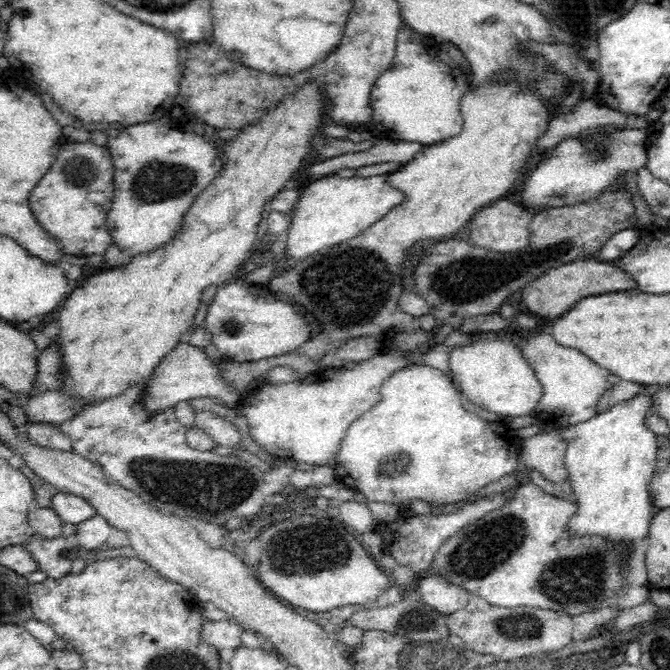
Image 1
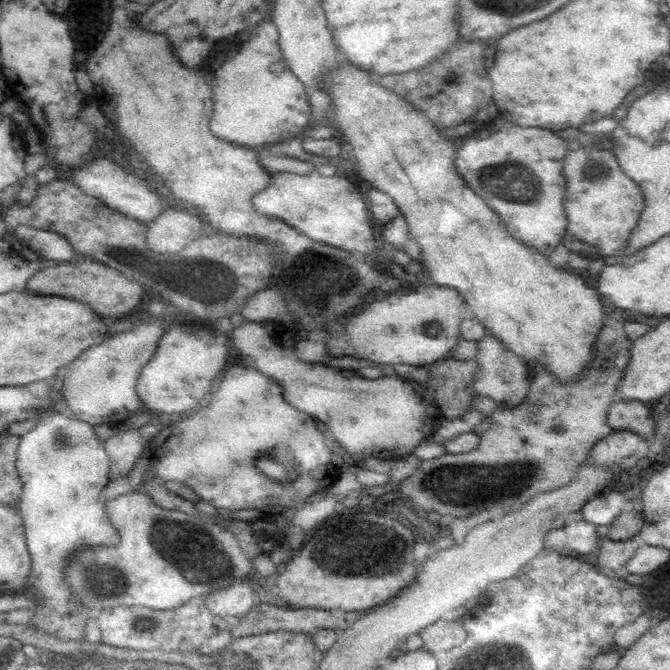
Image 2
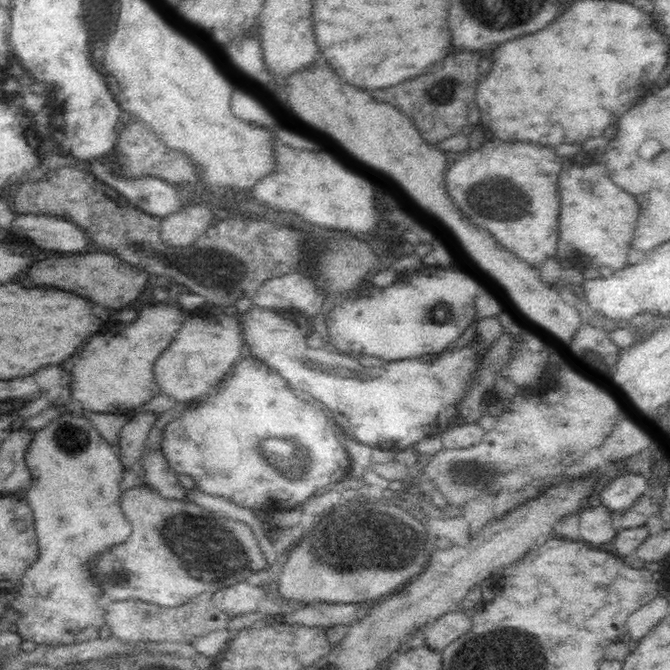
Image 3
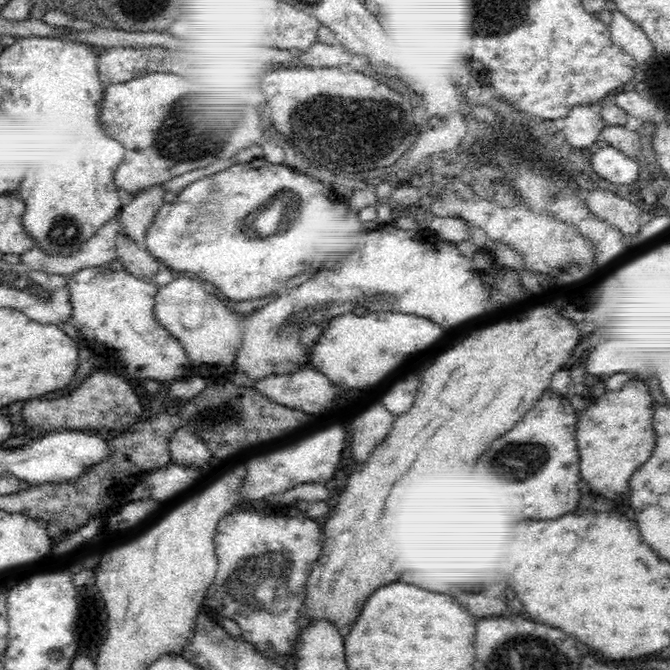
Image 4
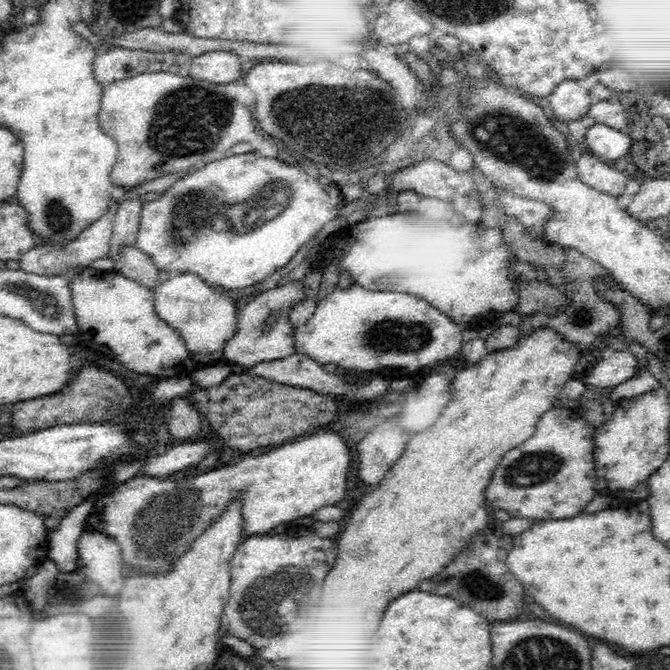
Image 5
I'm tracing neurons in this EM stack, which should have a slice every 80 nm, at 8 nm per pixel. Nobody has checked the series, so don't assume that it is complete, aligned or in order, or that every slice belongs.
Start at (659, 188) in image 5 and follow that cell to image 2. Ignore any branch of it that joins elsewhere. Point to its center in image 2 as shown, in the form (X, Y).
(625, 415)

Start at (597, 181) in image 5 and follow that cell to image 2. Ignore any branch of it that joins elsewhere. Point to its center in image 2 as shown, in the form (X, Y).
(619, 445)

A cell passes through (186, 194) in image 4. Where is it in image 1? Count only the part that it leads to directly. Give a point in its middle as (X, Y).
(418, 444)

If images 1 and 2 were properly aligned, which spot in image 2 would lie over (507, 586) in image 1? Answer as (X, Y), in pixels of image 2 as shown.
(162, 586)

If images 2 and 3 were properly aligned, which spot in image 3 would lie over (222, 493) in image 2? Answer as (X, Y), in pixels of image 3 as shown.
(230, 484)

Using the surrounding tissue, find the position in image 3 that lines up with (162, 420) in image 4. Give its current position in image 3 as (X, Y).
(161, 263)

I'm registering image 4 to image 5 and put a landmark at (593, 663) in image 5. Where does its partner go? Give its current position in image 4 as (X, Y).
(579, 664)

